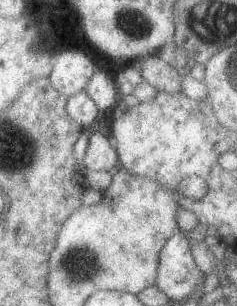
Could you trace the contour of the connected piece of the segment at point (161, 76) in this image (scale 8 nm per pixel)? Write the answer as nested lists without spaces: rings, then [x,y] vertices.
[[[155,53],[139,58],[138,63],[142,80],[153,86],[155,90],[163,90],[169,94],[181,90],[182,77],[177,74],[171,63],[165,63]]]

